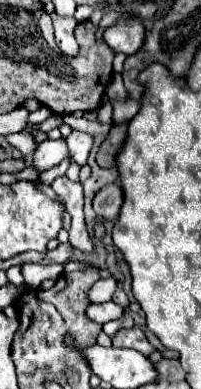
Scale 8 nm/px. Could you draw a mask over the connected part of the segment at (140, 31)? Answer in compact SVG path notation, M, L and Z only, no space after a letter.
M119 19L105 29L103 39L115 53L133 55L145 39L145 27L137 19Z

